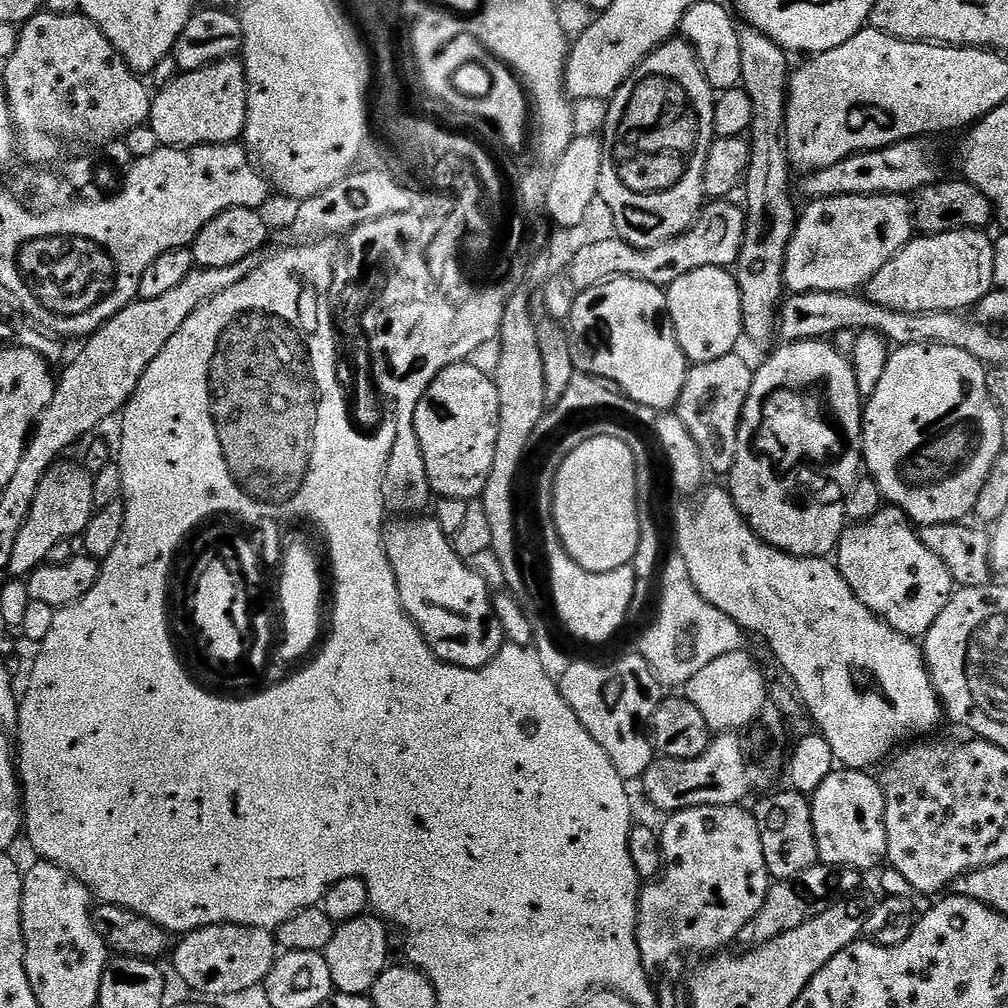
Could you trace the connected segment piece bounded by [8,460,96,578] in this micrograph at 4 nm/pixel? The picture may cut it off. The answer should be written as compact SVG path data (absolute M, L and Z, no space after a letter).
M57 461L48 469L35 492L34 506L19 531L10 556L8 573L14 578L26 578L29 573L47 561L51 547L70 537L83 535L90 518L95 512L94 474L83 463Z

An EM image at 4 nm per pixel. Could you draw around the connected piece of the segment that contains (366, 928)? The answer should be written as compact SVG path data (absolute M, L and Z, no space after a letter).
M365 914L350 922L339 925L330 938L330 946L324 949L324 957L330 966L332 987L341 996L363 996L371 993L374 982L389 967L388 960L389 925L375 914Z

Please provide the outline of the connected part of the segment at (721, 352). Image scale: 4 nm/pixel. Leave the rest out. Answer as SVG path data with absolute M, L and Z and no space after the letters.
M729 269L690 270L690 274L682 274L682 278L667 285L666 291L667 319L692 364L714 362L714 358L726 358L737 351L736 343L744 336L744 315L740 287Z

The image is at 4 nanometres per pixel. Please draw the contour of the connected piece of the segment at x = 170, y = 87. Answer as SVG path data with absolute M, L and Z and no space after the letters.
M243 59L215 60L205 68L180 72L153 95L150 129L161 145L170 148L230 144L243 137L247 113L248 79Z

